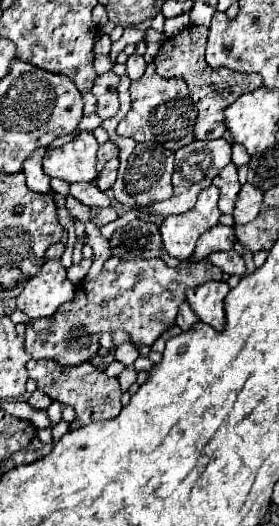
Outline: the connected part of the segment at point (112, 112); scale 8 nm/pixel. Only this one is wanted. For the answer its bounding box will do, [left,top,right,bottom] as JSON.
[92,72,120,120]

